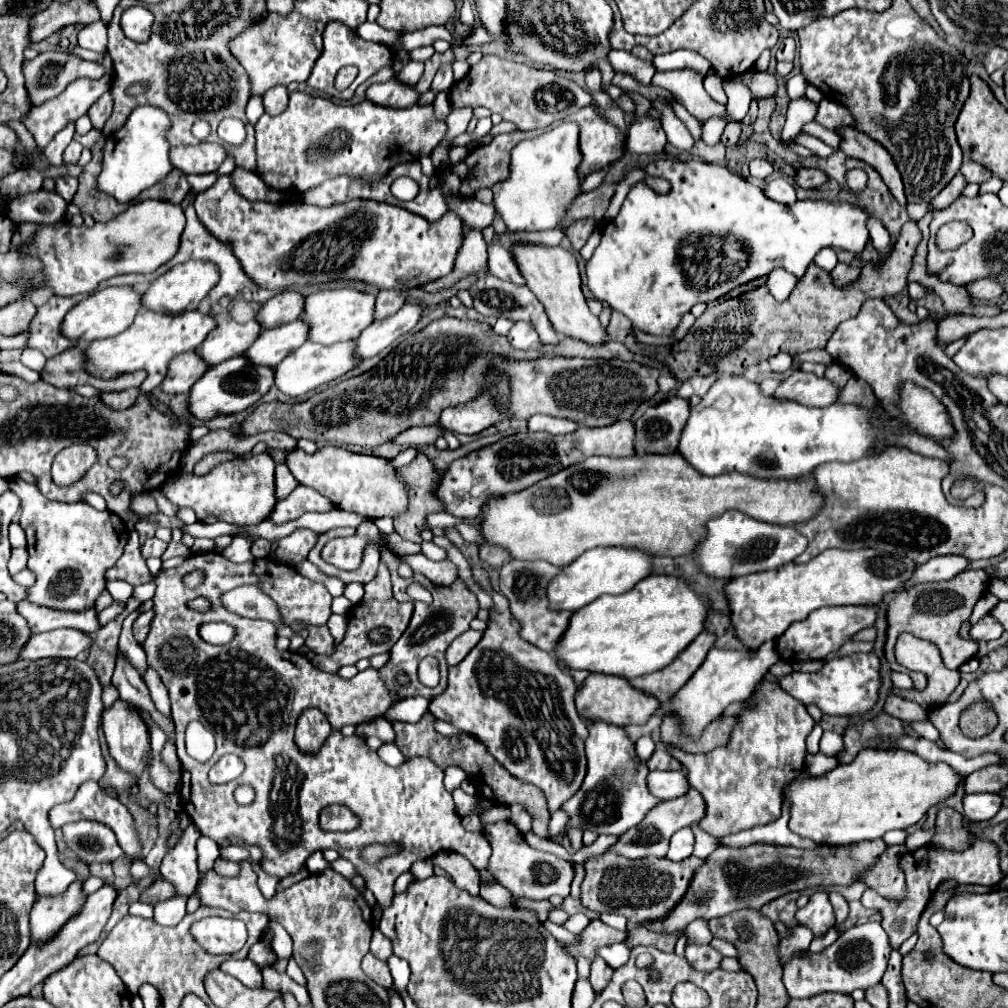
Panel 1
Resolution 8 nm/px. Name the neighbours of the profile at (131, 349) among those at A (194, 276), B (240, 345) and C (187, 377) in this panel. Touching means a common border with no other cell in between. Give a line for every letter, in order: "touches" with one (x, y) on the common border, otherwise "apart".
A: touches (168, 313)
B: touches (208, 334)
C: touches (168, 362)

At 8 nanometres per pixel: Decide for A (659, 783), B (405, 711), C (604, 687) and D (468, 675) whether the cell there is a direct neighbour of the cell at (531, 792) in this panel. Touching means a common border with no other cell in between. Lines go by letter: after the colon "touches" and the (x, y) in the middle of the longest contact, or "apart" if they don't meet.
A: apart
B: touches (411, 723)
C: apart
D: touches (507, 770)

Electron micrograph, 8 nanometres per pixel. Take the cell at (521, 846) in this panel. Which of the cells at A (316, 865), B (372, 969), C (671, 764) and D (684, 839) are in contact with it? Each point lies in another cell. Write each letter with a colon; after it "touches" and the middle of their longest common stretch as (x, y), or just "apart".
A: apart
B: apart
C: apart
D: apart

